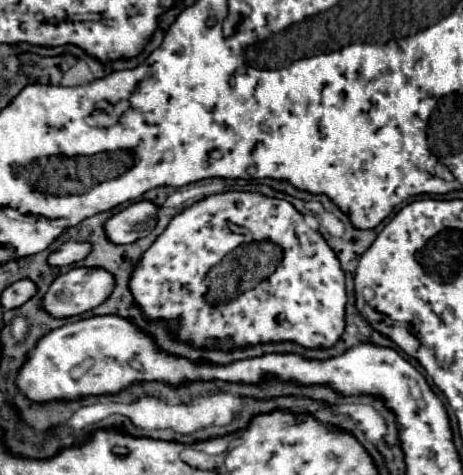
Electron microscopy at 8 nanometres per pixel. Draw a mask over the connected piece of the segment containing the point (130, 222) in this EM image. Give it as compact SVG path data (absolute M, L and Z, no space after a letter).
M151 201L131 203L105 223L105 233L113 243L133 243L149 235L157 225L157 205Z

